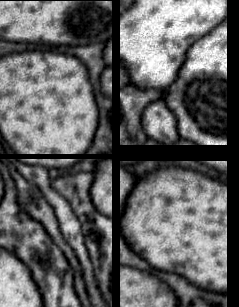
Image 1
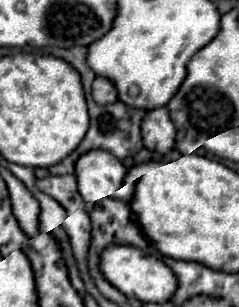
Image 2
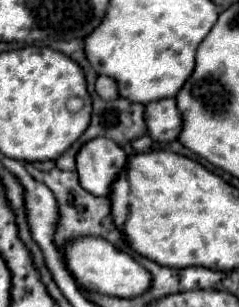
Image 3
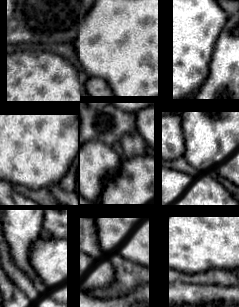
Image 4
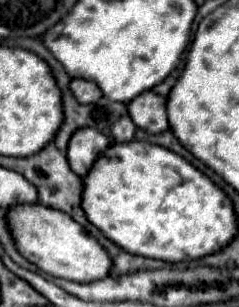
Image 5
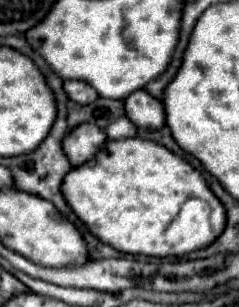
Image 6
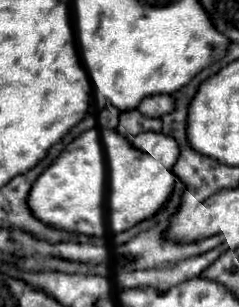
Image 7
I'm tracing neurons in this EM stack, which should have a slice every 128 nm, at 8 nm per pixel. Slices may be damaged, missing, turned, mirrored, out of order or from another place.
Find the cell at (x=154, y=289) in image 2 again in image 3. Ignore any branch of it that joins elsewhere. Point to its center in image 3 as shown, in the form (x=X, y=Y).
(x=102, y=269)

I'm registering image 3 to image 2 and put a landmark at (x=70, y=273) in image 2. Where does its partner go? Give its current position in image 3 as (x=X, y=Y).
(x=61, y=278)

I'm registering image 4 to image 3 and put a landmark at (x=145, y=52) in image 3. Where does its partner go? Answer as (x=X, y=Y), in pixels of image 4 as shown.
(x=148, y=54)

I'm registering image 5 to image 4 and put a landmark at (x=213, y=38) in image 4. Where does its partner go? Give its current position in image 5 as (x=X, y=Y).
(x=194, y=33)

